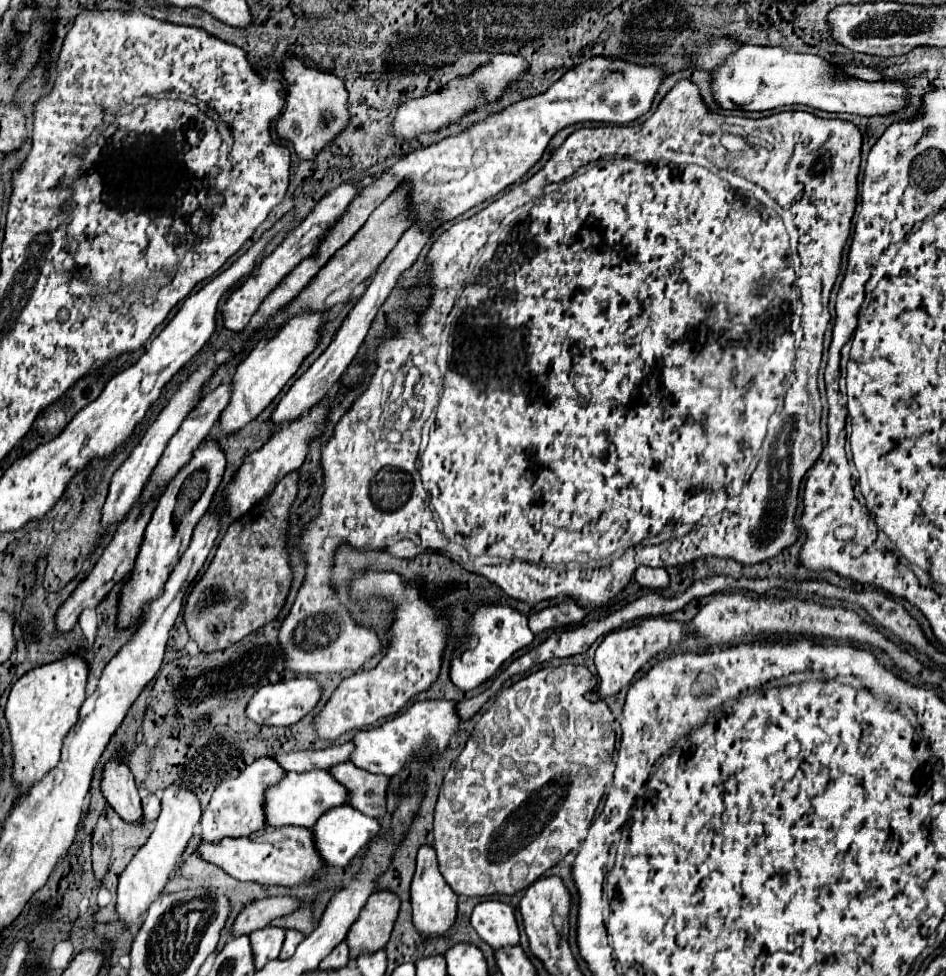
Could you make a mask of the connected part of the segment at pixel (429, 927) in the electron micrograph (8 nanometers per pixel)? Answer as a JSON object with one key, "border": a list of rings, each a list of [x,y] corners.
{"border":[[[423,844],[417,852],[417,872],[411,884],[411,906],[413,906],[413,924],[421,934],[437,936],[447,932],[455,924],[457,894],[447,886],[447,882],[443,882],[443,876],[439,874],[435,850],[433,846],[427,844]]]}

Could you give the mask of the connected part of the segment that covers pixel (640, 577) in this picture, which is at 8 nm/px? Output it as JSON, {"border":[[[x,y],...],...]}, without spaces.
{"border":[[[639,566],[639,568],[635,570],[635,580],[637,580],[643,588],[661,590],[661,588],[667,588],[667,584],[669,584],[669,574],[665,572],[665,568]]]}

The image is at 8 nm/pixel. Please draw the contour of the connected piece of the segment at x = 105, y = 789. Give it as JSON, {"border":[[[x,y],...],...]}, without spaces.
{"border":[[[109,760],[103,772],[101,792],[107,798],[109,806],[129,824],[143,822],[141,798],[137,792],[137,784],[133,780],[131,770],[119,760]]]}

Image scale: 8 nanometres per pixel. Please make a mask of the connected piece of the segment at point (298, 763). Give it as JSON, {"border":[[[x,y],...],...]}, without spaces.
{"border":[[[345,742],[341,746],[331,746],[323,750],[299,750],[299,752],[275,752],[269,754],[283,770],[295,770],[295,772],[307,772],[307,770],[327,770],[327,766],[335,766],[343,760],[349,760],[353,746],[351,742]]]}

